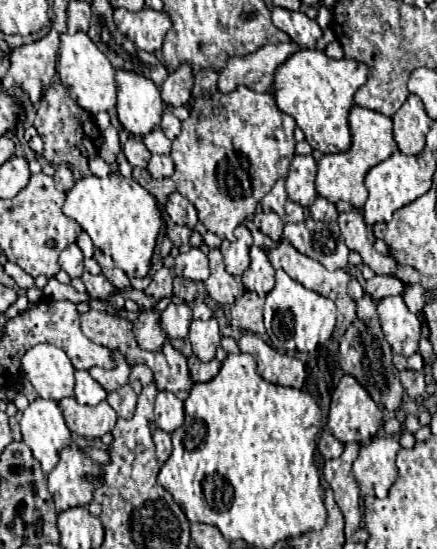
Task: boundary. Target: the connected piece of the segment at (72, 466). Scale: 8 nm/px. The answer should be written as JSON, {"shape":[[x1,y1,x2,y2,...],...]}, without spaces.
{"shape":[[75,444,61,452,59,464,49,472,49,492,55,500,57,512,87,506,93,490,103,480,103,472,95,460,85,456]]}

